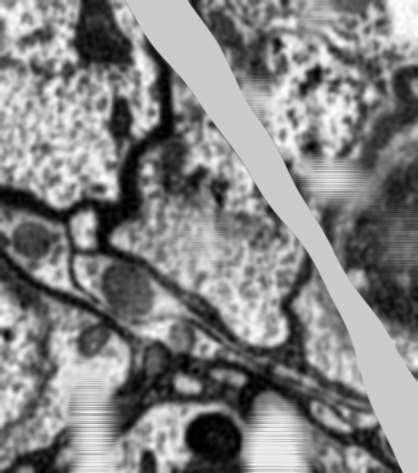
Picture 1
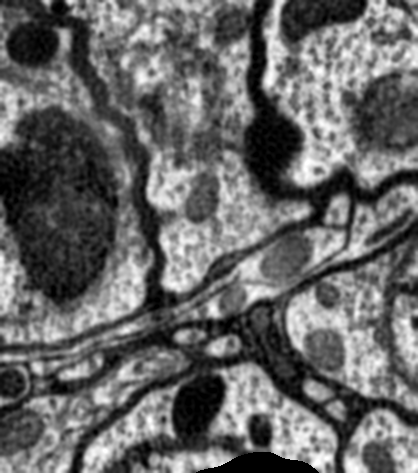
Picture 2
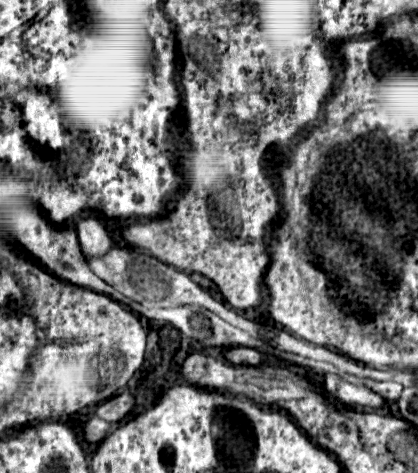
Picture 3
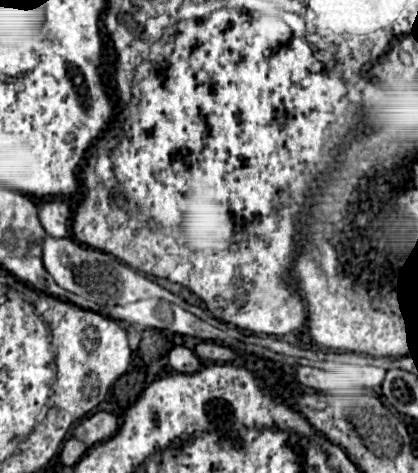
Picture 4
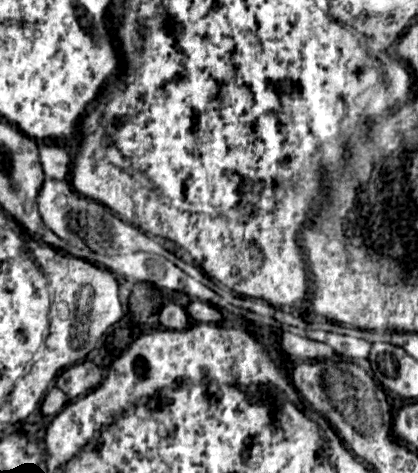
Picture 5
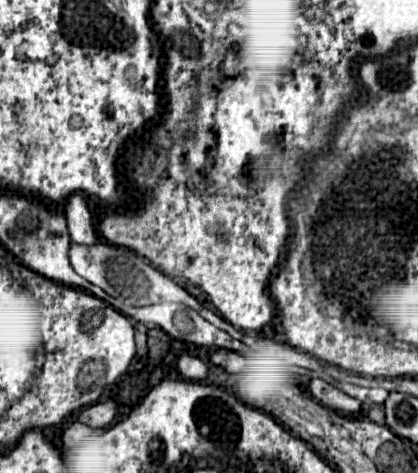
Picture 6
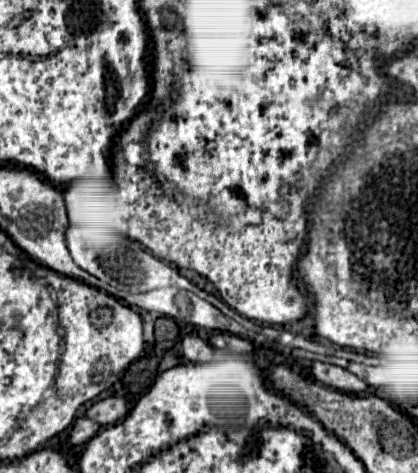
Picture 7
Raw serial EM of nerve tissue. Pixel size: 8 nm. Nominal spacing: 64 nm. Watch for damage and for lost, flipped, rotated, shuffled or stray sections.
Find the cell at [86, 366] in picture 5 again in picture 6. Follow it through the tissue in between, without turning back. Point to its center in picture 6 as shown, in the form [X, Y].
[104, 415]

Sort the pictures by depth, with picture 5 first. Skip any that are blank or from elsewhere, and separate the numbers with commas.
5, 4, 7, 1, 6, 2, 3

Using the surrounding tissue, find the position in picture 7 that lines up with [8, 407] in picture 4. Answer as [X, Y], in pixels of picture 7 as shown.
[18, 384]

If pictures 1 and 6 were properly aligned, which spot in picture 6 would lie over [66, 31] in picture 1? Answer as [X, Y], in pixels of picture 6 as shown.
[50, 18]

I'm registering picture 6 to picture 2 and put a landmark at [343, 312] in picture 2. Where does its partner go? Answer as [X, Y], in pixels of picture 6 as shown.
[75, 336]

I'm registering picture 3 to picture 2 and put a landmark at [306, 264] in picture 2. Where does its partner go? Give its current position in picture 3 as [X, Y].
[122, 284]

